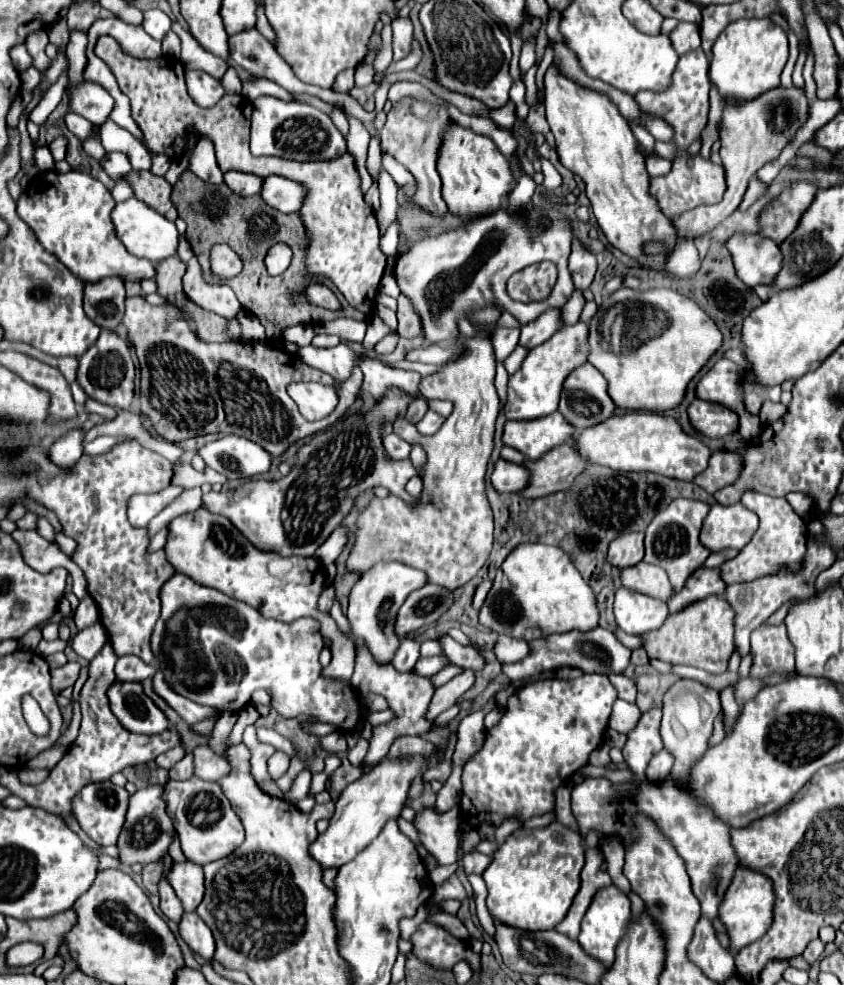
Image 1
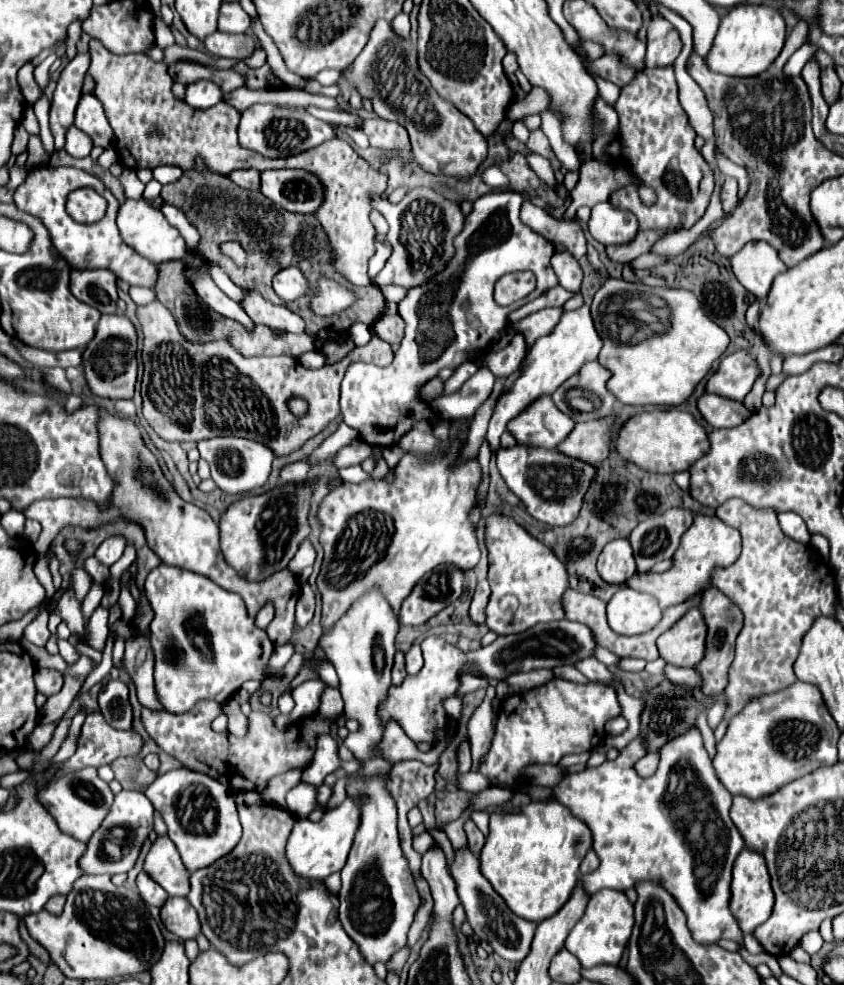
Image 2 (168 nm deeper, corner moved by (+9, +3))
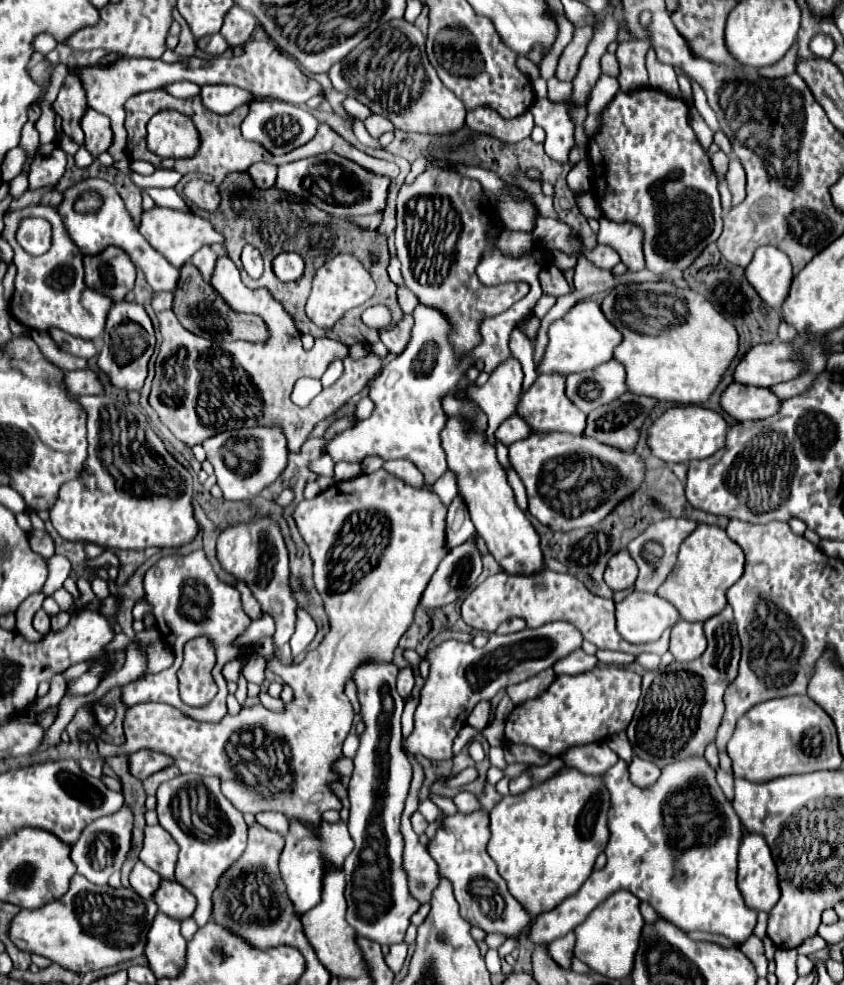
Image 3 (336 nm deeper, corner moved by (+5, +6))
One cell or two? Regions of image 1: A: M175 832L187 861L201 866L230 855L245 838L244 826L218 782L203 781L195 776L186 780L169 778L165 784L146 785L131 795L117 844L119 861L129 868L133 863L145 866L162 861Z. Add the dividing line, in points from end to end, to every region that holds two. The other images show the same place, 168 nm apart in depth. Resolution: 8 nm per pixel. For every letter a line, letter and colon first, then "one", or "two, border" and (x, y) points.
A: two, border (165, 784), (162, 797), (165, 803), (165, 811), (172, 821), (175, 831)

